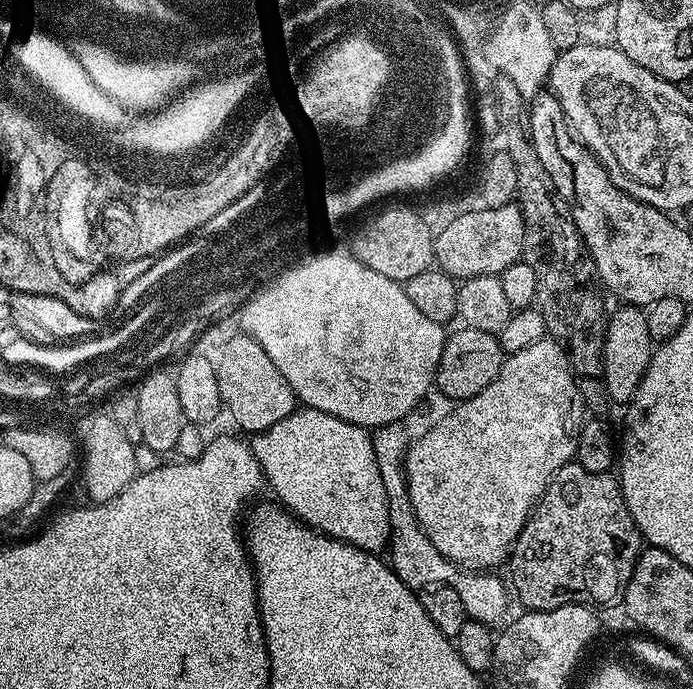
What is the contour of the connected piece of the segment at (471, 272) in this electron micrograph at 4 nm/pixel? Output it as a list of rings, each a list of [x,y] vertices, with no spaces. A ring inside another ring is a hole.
[[[506,203],[490,210],[461,211],[442,234],[433,237],[435,263],[452,279],[500,275],[517,263],[524,247],[524,215],[519,205]]]

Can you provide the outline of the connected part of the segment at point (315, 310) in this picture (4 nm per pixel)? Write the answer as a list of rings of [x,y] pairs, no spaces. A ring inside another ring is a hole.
[[[344,250],[340,256],[320,256],[320,260],[304,264],[304,268],[299,268],[297,264],[285,267],[281,271],[284,272],[281,276],[274,277],[264,289],[261,287],[239,309],[238,319],[246,335],[252,336],[258,342],[258,346],[262,346],[266,354],[270,354],[270,362],[274,362],[274,366],[282,370],[282,378],[290,382],[297,401],[303,407],[322,410],[326,414],[334,414],[334,418],[342,418],[346,422],[357,424],[360,428],[375,430],[387,424],[401,423],[405,419],[403,416],[410,415],[423,402],[424,395],[430,390],[433,391],[436,371],[444,349],[446,328],[445,325],[434,322],[432,318],[426,318],[426,314],[422,314],[418,306],[410,302],[410,298],[404,293],[404,284],[401,281],[386,278],[386,274],[378,274],[378,270],[352,272],[352,264],[358,263],[358,258],[353,256],[348,260],[351,254],[351,251]]]

